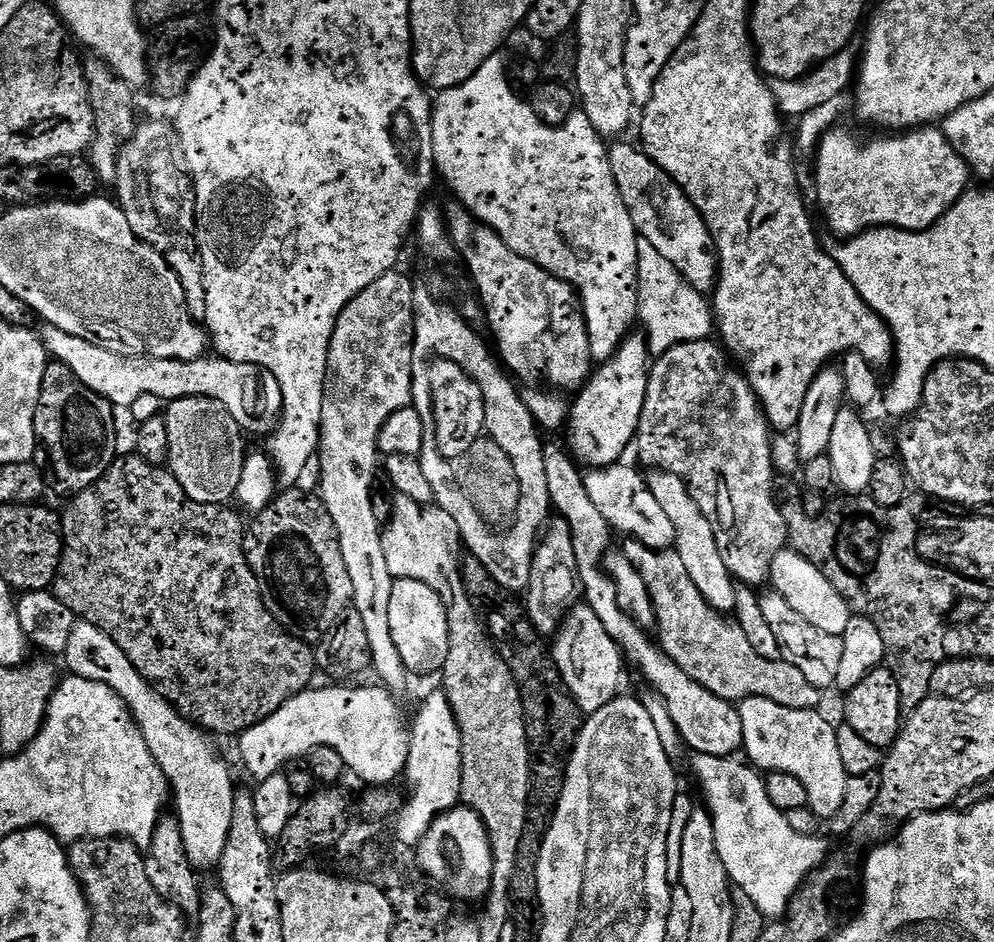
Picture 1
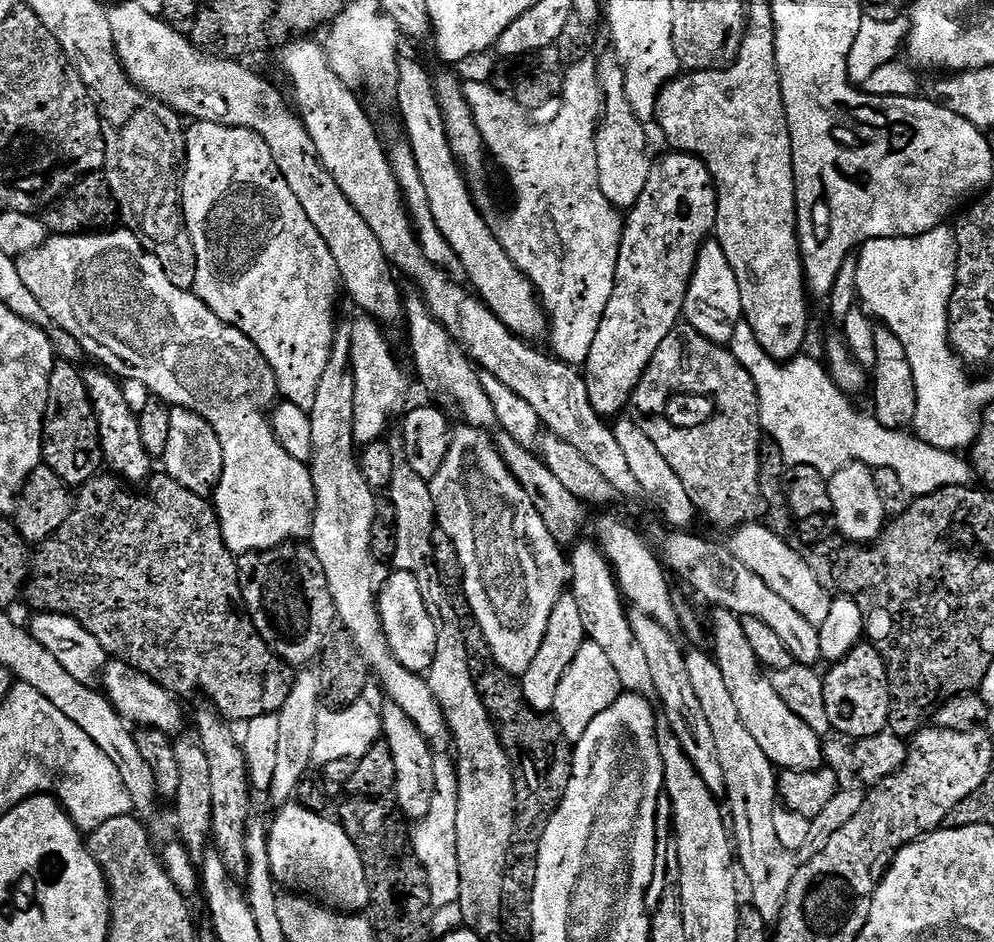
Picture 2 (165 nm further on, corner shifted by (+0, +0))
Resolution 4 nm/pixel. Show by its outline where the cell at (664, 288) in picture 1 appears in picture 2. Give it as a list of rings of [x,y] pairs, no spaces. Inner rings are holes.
[[[746,322],[734,330],[730,350],[754,378],[760,403],[761,429],[782,450],[788,466],[814,466],[824,476],[833,476],[847,464],[867,464],[869,468],[889,468],[898,474],[909,497],[929,496],[950,486],[971,485],[974,469],[963,455],[947,452],[922,442],[911,431],[882,426],[875,415],[859,412],[853,401],[838,390],[827,367],[809,354],[783,362],[775,360],[762,348],[762,342]]]

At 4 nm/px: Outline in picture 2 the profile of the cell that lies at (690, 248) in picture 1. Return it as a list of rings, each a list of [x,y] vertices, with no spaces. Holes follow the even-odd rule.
[[[709,238],[700,246],[691,284],[687,288],[683,319],[715,344],[726,346],[731,343],[734,330],[743,321],[743,314],[741,287],[726,258],[726,250],[722,250],[715,238]]]

